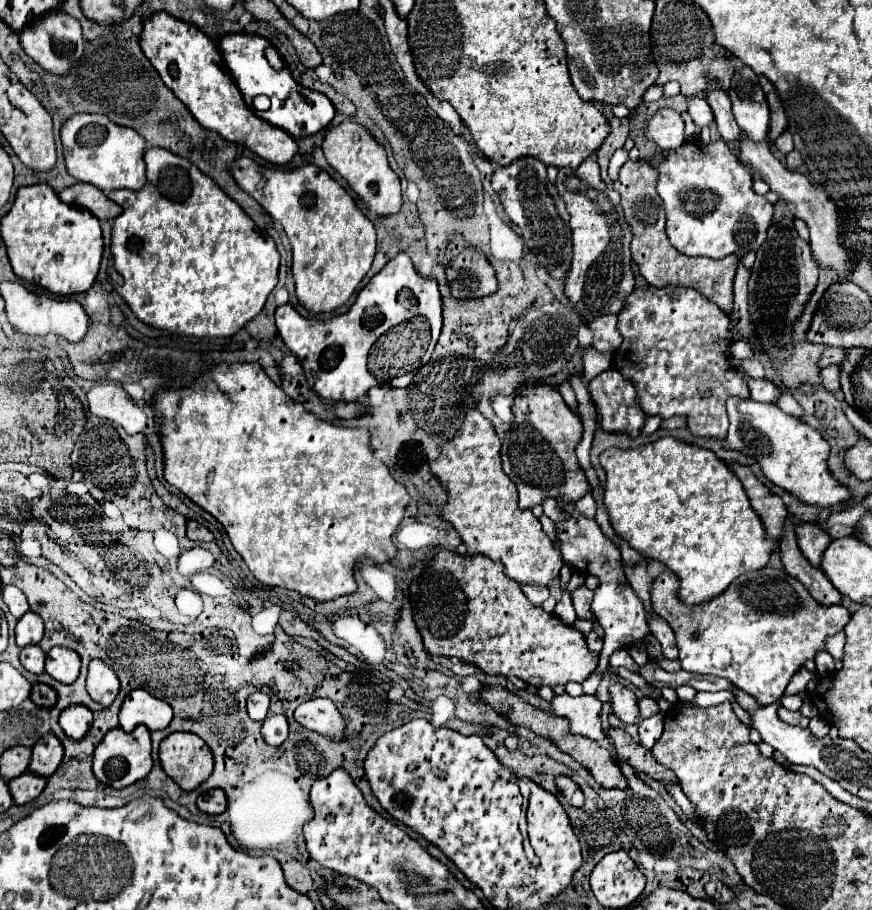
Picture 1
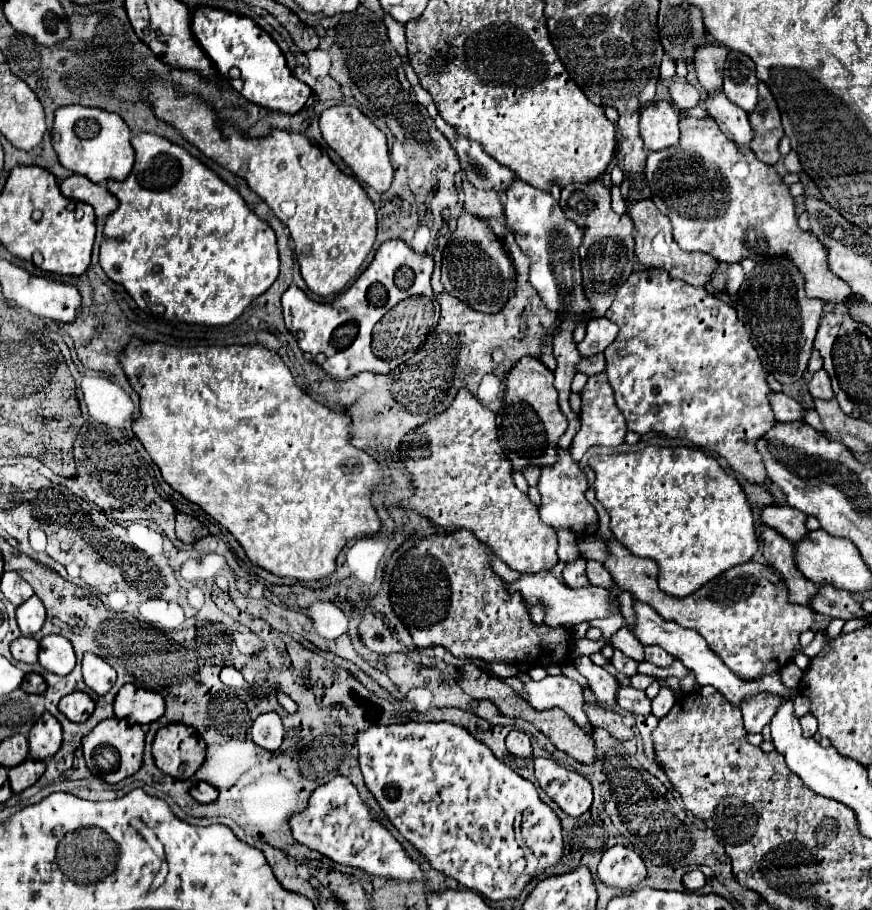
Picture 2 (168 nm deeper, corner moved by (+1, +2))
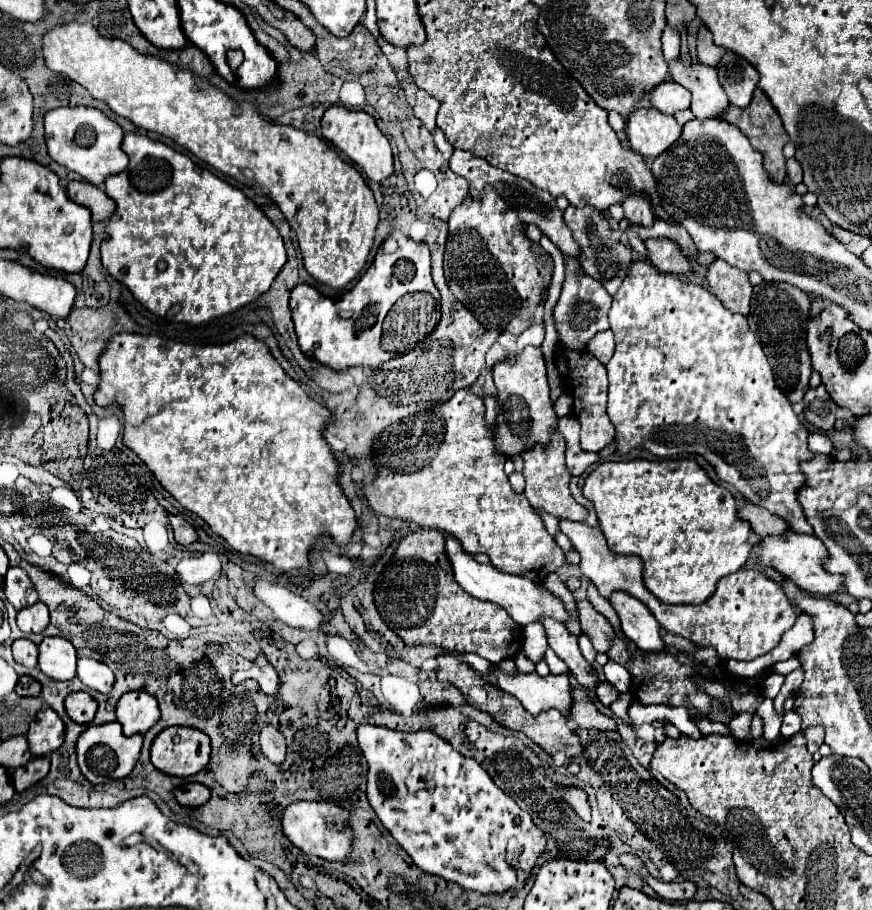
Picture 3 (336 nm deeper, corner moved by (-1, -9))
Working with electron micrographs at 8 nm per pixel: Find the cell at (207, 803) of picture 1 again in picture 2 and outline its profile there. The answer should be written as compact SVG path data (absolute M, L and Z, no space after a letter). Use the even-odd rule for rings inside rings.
M198 782L196 786L190 788L190 794L192 794L192 798L194 798L196 802L200 802L200 804L210 804L210 802L216 800L218 790L216 790L212 784L208 784L208 782Z

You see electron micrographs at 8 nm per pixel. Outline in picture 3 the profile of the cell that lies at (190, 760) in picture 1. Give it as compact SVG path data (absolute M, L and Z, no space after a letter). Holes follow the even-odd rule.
M170 727L154 737L150 757L156 769L176 777L190 777L208 765L210 739L204 731L192 727Z

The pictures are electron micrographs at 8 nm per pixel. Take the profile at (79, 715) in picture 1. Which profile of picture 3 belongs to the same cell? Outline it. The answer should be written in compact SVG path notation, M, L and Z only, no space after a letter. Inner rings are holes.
M74 691L64 699L64 707L68 711L68 715L76 721L76 723L90 723L96 715L96 701L84 693L84 691Z

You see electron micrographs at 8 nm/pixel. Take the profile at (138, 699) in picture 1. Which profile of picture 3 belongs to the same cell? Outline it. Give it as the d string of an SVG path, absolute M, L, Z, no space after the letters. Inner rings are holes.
M130 691L120 697L116 715L124 733L130 737L134 733L146 733L160 719L160 709L154 695L146 691Z

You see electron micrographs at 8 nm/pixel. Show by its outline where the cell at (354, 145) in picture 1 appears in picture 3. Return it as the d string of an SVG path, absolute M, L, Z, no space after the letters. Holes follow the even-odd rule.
M330 105L322 117L322 135L330 143L334 143L340 151L344 151L346 157L354 165L358 165L370 179L382 183L394 171L394 159L392 159L390 143L388 143L386 135L378 129L372 115L358 111L358 109L348 109L344 105Z

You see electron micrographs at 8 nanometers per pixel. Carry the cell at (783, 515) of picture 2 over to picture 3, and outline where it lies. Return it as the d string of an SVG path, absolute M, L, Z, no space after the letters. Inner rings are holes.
M744 501L744 505L738 507L738 517L748 521L752 531L758 535L780 535L788 531L788 523L750 501Z

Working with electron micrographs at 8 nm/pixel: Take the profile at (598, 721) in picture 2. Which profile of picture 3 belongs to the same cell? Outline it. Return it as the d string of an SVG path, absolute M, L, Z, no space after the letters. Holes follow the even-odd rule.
M572 689L572 707L570 707L568 719L574 719L580 727L616 731L616 721L600 713L584 689Z

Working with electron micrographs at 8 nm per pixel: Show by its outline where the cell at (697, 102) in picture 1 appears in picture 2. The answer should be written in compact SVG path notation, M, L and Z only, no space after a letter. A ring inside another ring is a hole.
M674 80L672 82L672 86L670 86L670 94L672 94L672 102L680 108L680 110L690 110L690 108L694 108L694 106L698 106L698 102L700 102L700 94L698 94L698 90L692 86L692 84L688 84L688 82L684 82L684 80Z

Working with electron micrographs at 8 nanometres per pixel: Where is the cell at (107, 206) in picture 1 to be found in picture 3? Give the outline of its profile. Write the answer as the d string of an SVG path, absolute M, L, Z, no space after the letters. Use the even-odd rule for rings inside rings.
M70 181L68 187L66 187L66 191L68 191L68 197L74 203L84 205L84 207L90 209L94 223L108 219L114 213L114 209L116 209L114 201L100 187L94 187L92 183Z

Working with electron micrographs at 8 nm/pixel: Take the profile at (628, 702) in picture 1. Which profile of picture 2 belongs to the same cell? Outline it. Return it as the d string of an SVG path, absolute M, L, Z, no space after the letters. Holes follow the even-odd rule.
M580 656L574 662L574 666L588 680L590 690L596 694L598 702L614 708L616 706L616 692L620 690L620 682L612 674L608 674L604 668L596 666L588 656Z

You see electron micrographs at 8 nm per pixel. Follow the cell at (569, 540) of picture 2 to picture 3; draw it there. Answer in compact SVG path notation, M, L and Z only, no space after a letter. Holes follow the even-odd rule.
M534 509L534 511L540 515L540 519L544 519L544 527L550 531L550 535L556 535L560 531L558 529L558 519L554 515L550 515L546 511L540 511L540 509Z

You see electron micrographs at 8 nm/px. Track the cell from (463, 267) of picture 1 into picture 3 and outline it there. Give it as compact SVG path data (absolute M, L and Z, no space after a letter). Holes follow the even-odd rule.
M486 187L482 195L470 193L450 213L444 273L454 297L462 301L486 329L520 335L530 327L552 283L554 263L542 245L528 239L526 223L514 213L514 207ZM538 257L548 257L548 261L540 267Z

